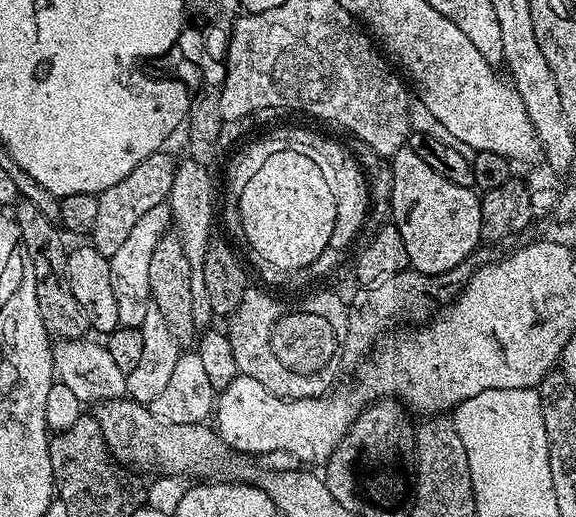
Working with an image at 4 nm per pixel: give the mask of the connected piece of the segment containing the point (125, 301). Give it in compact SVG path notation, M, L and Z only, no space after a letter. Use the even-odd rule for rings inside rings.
M168 202L155 205L148 213L139 217L135 229L123 240L123 246L114 255L108 256L111 269L111 285L115 285L115 301L118 302L119 321L122 327L141 327L143 317L147 317L147 309L151 306L151 257L155 247L170 230L174 222L173 213ZM170 225L170 227L169 227Z

